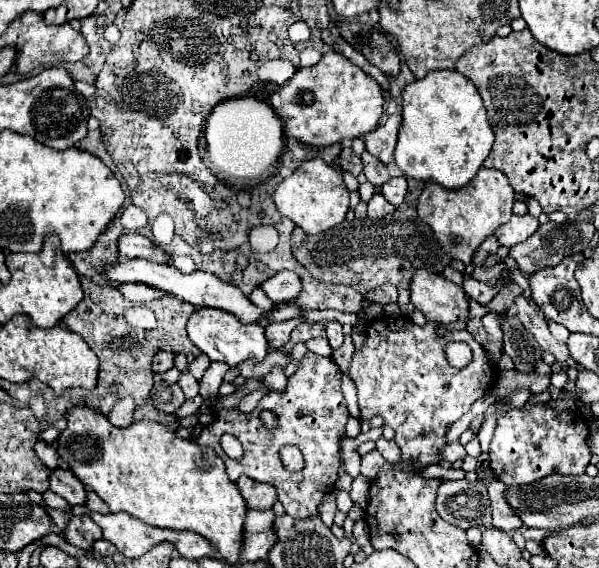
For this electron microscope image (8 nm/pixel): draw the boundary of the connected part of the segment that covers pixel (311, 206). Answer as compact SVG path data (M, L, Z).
M313 157L301 163L299 169L283 179L283 183L273 193L273 201L277 205L277 211L283 217L291 219L307 235L319 235L327 231L327 221L331 221L331 227L335 227L345 219L345 213L349 209L349 191L343 183L341 171L327 165L321 157Z

